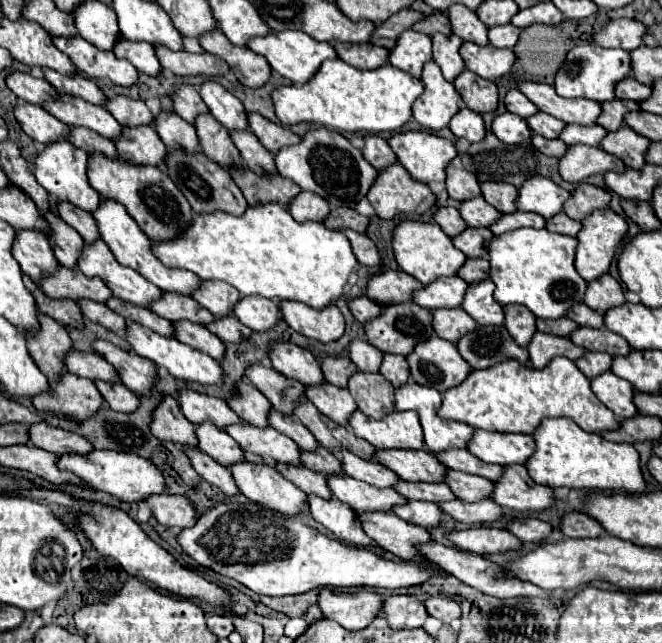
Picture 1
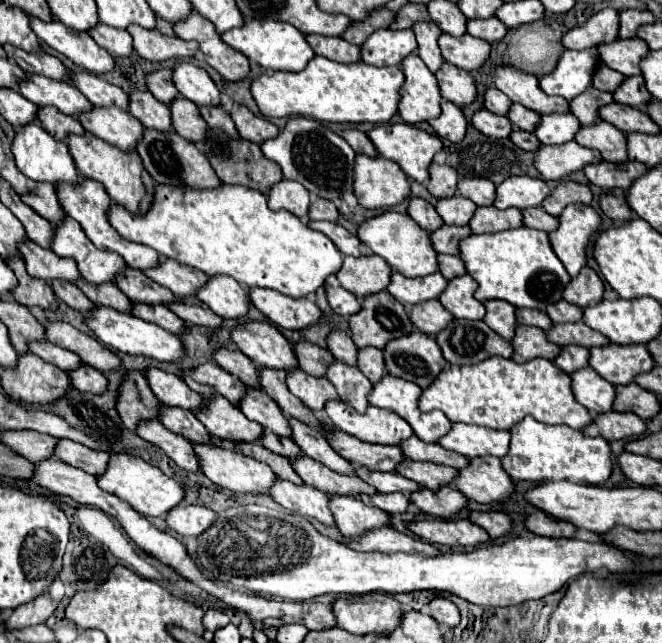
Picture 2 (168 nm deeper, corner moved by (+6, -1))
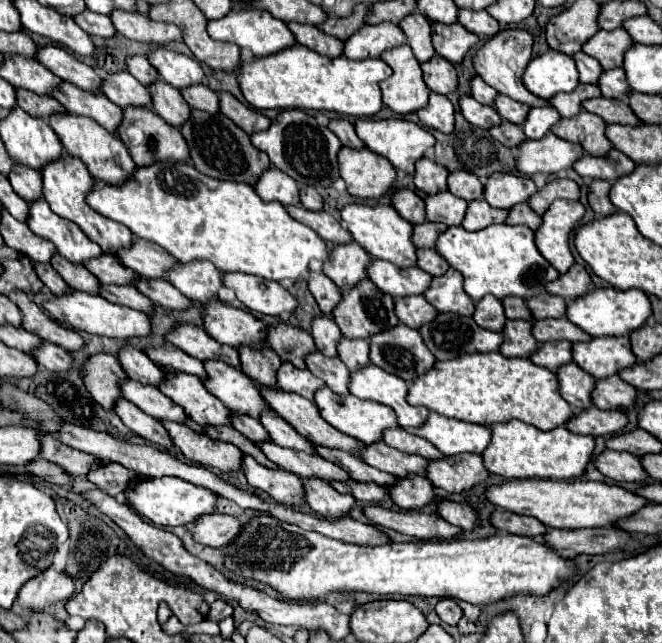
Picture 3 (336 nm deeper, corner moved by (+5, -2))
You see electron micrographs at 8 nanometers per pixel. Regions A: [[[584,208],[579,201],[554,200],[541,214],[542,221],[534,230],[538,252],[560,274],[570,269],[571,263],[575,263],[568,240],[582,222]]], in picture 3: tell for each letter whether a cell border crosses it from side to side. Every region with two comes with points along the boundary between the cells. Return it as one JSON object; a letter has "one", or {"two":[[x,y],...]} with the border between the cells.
{"A":"one"}

